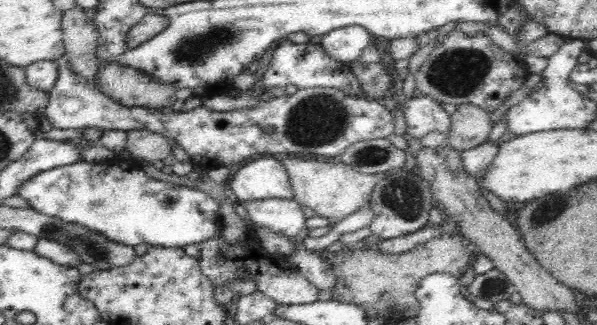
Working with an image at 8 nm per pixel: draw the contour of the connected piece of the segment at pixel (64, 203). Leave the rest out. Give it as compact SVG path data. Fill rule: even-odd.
M79 161L26 181L17 196L28 200L30 209L38 213L80 225L130 247L146 243L183 248L215 239L221 233L216 200L198 189L151 179L143 169L124 171L118 165L92 165Z

